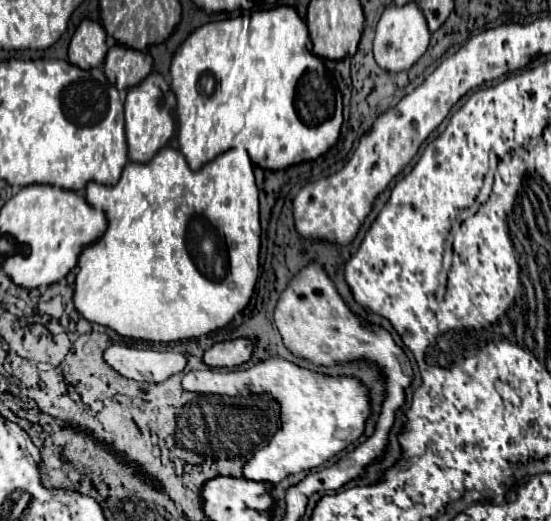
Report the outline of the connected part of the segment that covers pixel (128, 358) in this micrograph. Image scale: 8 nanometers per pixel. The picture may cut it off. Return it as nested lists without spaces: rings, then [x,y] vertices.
[[[113,344],[105,350],[105,362],[125,378],[141,382],[163,382],[169,376],[181,372],[187,364],[187,358],[181,352],[139,350]]]

